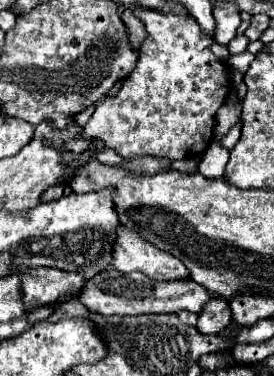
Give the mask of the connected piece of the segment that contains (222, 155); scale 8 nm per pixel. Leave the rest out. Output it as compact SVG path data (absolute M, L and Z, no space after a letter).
M213 141L203 153L198 171L209 179L223 177L229 155L230 151Z

